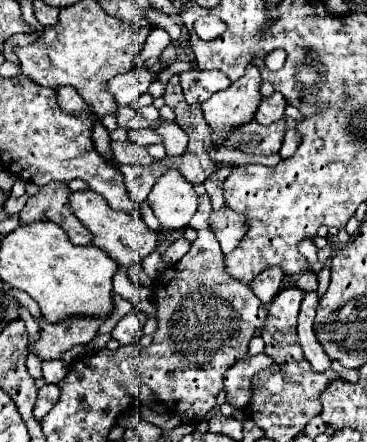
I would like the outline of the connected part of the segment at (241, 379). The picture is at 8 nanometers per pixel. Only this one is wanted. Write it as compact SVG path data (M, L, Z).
M257 354L257 356L247 356L233 364L225 372L225 392L227 392L227 402L245 408L251 400L251 378L259 370L267 370L273 366L273 358L267 354Z

